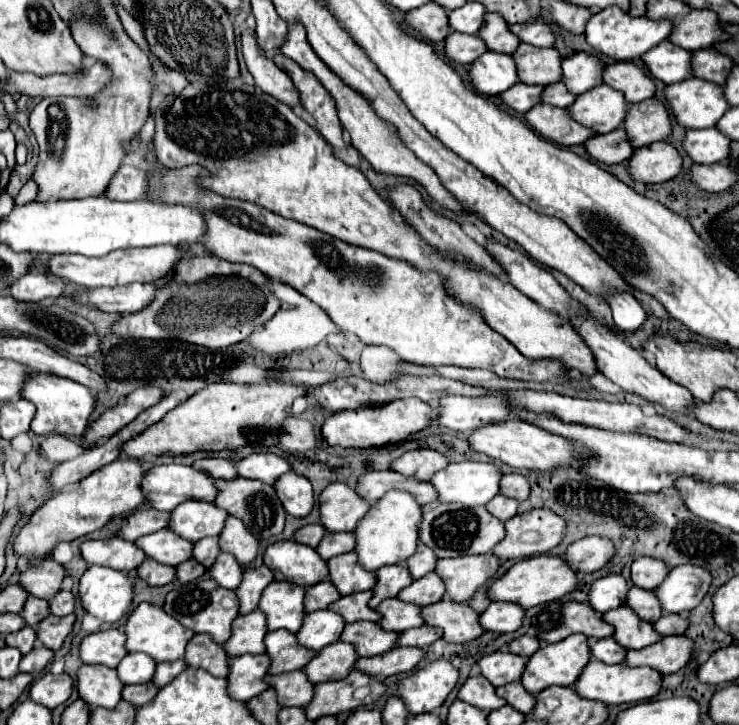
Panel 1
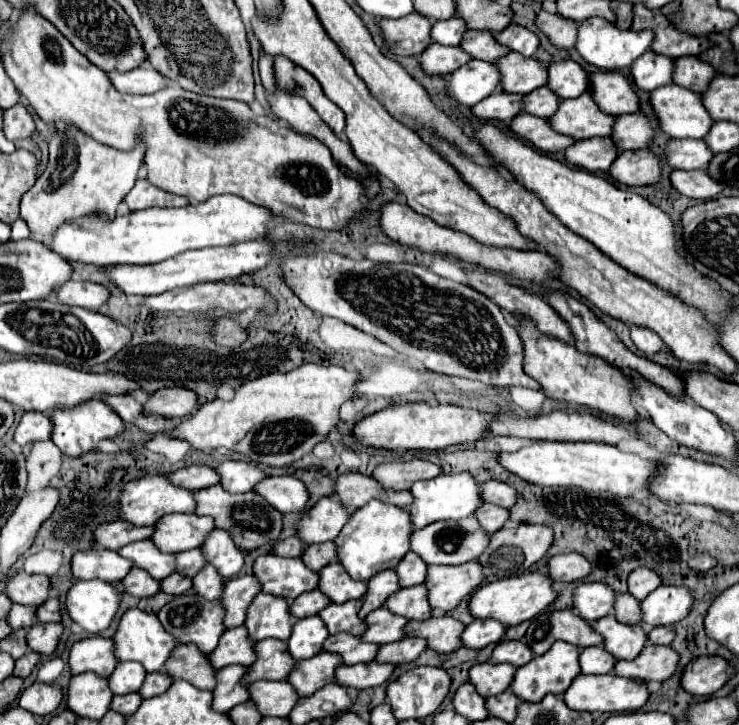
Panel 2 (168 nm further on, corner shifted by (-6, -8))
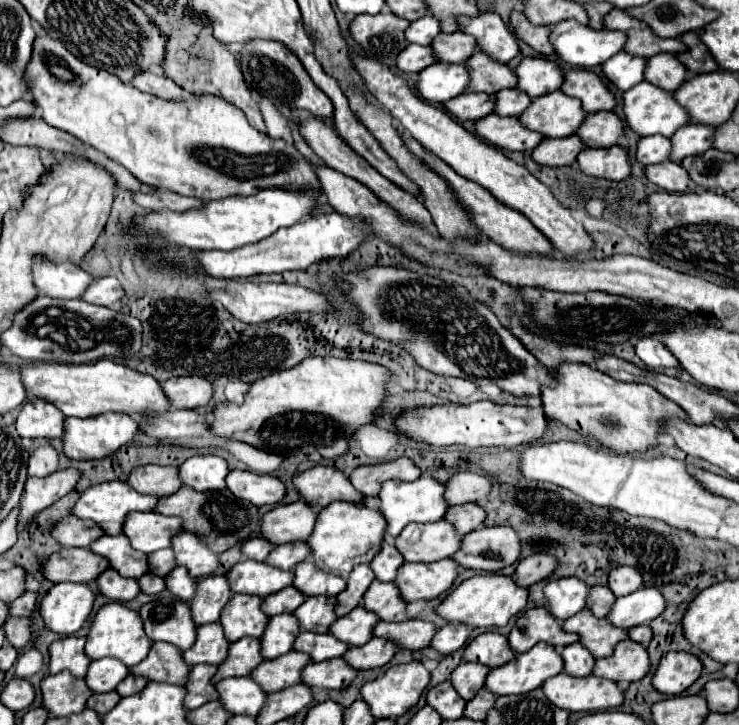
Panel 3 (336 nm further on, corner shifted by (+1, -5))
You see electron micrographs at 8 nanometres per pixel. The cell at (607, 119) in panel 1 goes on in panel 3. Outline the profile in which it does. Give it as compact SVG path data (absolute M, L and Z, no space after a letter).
M552 92L530 100L530 108L518 116L520 124L528 130L540 132L548 138L562 138L576 132L584 122L586 112L578 98L570 98L564 92Z

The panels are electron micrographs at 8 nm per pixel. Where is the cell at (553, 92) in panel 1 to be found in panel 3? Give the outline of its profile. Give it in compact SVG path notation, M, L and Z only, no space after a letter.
M508 88L508 90L500 90L494 94L496 102L494 102L494 114L498 116L518 116L524 112L524 108L528 108L530 104L530 96L526 96L522 90L518 88Z

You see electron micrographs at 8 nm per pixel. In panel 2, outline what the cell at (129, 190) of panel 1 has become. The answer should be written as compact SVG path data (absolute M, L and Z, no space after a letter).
M137 179L135 187L123 199L131 211L147 209L147 207L185 207L189 201L185 197L161 191L159 187L151 185L147 179Z

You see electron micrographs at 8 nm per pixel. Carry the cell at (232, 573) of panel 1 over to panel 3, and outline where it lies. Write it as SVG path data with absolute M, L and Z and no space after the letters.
M176 566L174 572L170 572L170 576L164 576L164 580L166 580L166 590L170 590L184 602L188 602L196 592L196 582L188 576L188 570L182 566Z

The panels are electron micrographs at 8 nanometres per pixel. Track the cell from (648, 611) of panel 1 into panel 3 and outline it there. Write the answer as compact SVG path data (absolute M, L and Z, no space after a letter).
M592 586L590 588L590 596L586 598L586 606L592 610L594 616L606 616L610 606L614 604L616 596L610 592L610 588L606 586Z

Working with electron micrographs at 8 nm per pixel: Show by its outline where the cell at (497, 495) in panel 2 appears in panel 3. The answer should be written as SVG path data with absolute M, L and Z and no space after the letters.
M458 472L446 480L446 504L478 502L490 492L490 480L472 472Z

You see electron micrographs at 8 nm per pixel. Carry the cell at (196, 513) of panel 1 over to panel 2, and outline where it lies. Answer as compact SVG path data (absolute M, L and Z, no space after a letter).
M173 513L165 515L161 523L155 525L151 541L165 553L181 553L201 547L201 543L213 529L215 523L209 517L199 517L195 513Z

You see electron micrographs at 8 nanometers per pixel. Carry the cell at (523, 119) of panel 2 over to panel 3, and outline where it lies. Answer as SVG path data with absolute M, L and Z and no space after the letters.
M496 114L480 118L476 122L476 134L498 148L512 152L532 152L544 138L538 132L524 128L516 118L502 118Z

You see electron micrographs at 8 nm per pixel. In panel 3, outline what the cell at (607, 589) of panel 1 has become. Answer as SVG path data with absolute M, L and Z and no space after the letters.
M554 578L548 580L544 586L544 598L550 614L556 620L566 620L586 608L586 596L588 596L588 586L578 580L578 578Z

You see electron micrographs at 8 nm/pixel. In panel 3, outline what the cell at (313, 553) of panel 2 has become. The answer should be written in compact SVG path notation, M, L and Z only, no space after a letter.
M290 542L276 546L270 556L264 560L264 564L274 564L274 568L286 568L292 570L298 562L304 562L310 558L310 548L306 548L306 542Z

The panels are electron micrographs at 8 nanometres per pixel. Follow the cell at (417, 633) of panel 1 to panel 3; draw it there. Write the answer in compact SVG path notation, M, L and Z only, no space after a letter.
M370 638L364 646L350 646L342 656L354 670L370 670L384 666L392 660L398 646L384 638Z

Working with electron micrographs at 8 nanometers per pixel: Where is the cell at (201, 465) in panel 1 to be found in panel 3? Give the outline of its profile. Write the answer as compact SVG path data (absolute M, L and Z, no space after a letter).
M156 464L134 468L126 484L130 484L136 492L144 492L150 496L170 496L182 486L178 478L178 468Z

